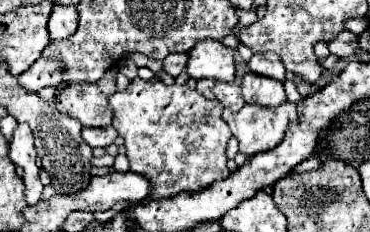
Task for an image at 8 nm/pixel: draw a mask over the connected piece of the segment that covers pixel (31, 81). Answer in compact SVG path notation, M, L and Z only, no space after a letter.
M38 58L30 70L22 72L18 76L18 84L26 90L26 92L38 92L44 86L58 86L60 80L60 70L62 70L62 62L56 60L48 60L48 58Z

